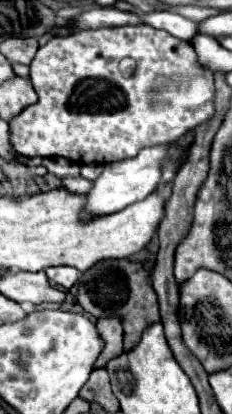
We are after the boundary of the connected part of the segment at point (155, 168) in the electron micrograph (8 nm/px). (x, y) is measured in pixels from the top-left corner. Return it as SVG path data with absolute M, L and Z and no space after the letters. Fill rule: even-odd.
M169 142L169 146L151 146L141 150L135 158L127 158L121 162L111 162L103 168L103 174L95 180L93 188L87 194L87 204L81 214L81 218L91 218L91 216L103 216L103 214L113 214L123 208L127 208L133 202L141 202L147 198L161 182L161 166L165 158L169 156L171 148L177 148L175 142Z

